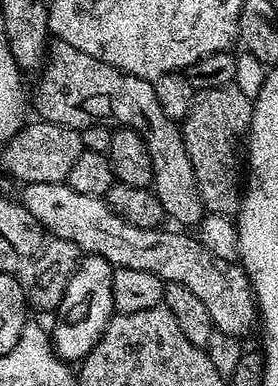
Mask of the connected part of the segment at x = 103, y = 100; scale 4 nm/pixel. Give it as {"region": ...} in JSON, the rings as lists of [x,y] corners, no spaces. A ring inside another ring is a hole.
{"region":[[[55,40],[50,45],[45,67],[38,73],[39,85],[35,88],[33,108],[50,124],[64,124],[80,130],[94,124],[105,124],[112,129],[134,128],[141,134],[149,154],[153,158],[153,191],[163,203],[164,217],[176,220],[176,225],[198,225],[205,215],[203,199],[193,174],[193,162],[185,150],[183,129],[167,117],[157,102],[155,85],[128,72],[117,70],[93,54],[84,54],[69,42]]]}

